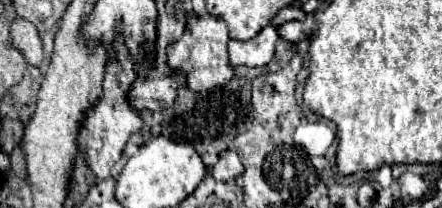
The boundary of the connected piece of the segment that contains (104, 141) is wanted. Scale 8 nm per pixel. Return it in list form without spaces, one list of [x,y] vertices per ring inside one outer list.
[[[119,36],[117,38],[117,56],[115,60],[108,60],[105,69],[103,80],[105,96],[101,98],[101,102],[97,106],[93,106],[93,110],[89,110],[89,114],[85,116],[85,122],[81,126],[81,134],[77,138],[79,150],[85,154],[85,160],[97,178],[111,176],[113,166],[121,160],[121,154],[123,154],[123,148],[125,148],[129,136],[139,132],[143,126],[143,118],[133,108],[133,104],[129,102],[129,96],[127,96],[135,78],[137,76],[133,74],[133,62],[127,60],[127,50],[125,50],[123,38]]]

